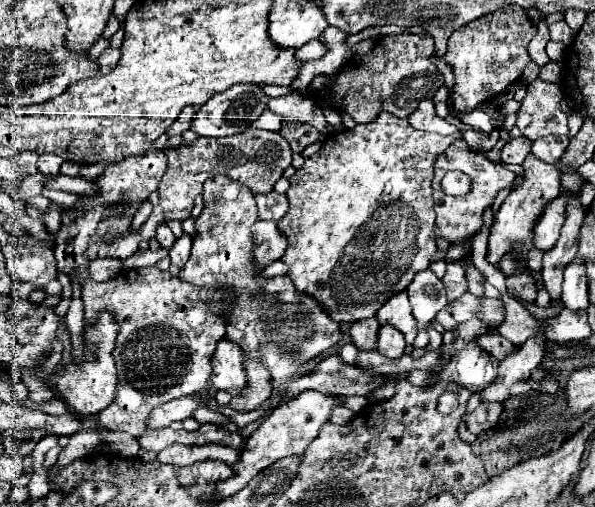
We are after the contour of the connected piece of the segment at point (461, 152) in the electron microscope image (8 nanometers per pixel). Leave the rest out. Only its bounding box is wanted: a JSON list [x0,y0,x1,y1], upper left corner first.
[432,140,512,244]

